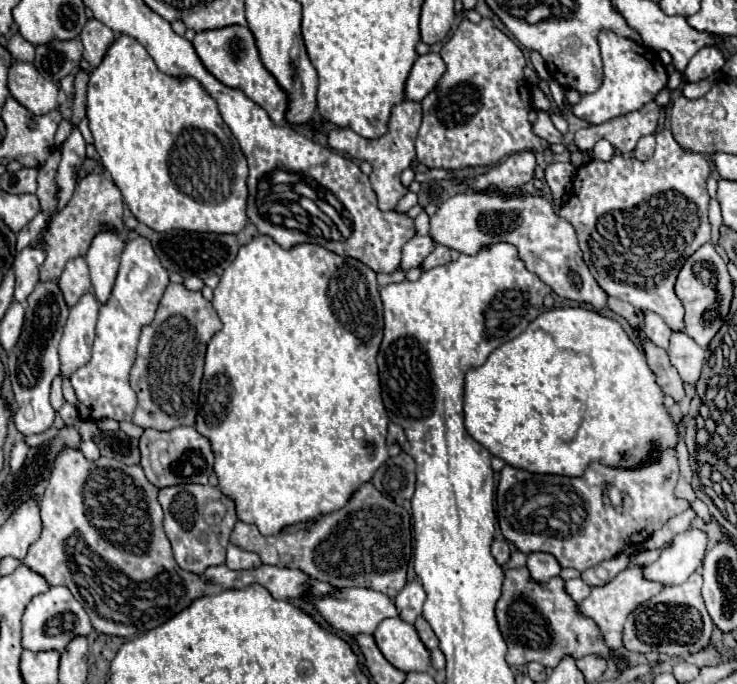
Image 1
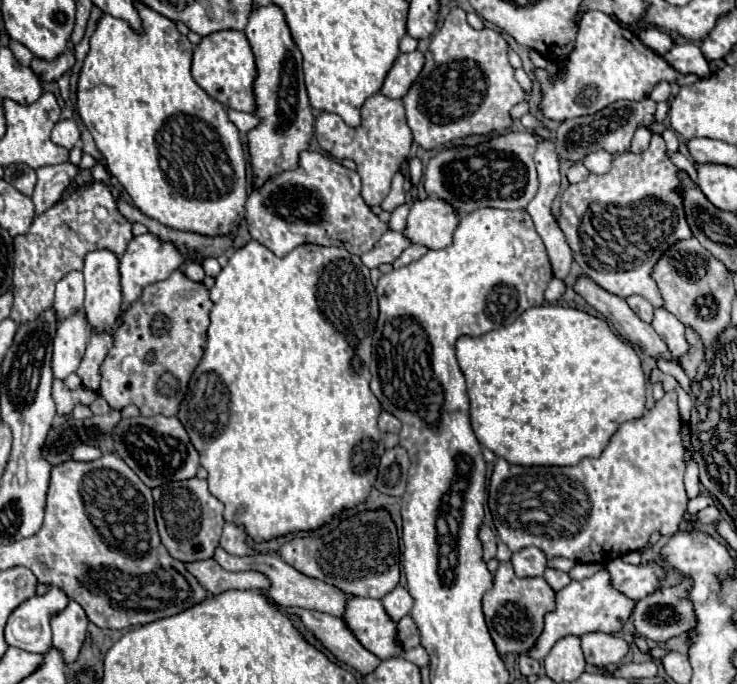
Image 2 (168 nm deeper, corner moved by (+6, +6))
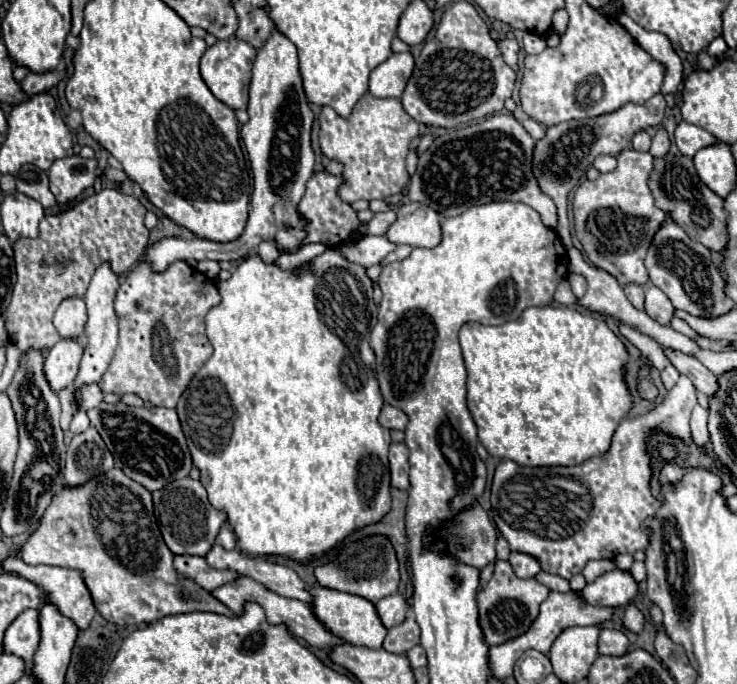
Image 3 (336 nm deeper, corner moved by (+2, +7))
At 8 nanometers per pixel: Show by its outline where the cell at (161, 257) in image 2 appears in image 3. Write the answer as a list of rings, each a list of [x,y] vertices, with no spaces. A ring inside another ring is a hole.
[[[273,29],[273,35],[265,43],[265,47],[257,51],[257,59],[253,63],[253,77],[251,77],[247,111],[249,111],[249,123],[245,123],[241,127],[241,139],[245,143],[249,163],[251,163],[251,171],[253,171],[253,195],[251,195],[249,221],[247,221],[247,227],[245,227],[243,235],[239,239],[231,241],[231,243],[215,243],[215,241],[209,241],[209,239],[199,239],[199,237],[195,237],[191,241],[189,239],[177,239],[177,237],[165,237],[145,251],[145,259],[153,265],[155,271],[165,271],[177,259],[183,259],[183,261],[213,259],[213,261],[235,263],[235,261],[241,261],[241,259],[249,257],[249,253],[253,253],[255,247],[261,241],[275,241],[279,251],[283,251],[283,253],[295,253],[303,247],[303,241],[307,237],[307,233],[305,233],[307,219],[303,219],[297,205],[299,205],[299,201],[305,193],[305,183],[313,175],[313,163],[315,163],[315,155],[313,155],[313,149],[311,149],[313,111],[309,109],[307,97],[305,97],[305,91],[303,91],[303,83],[301,83],[301,75],[299,75],[297,49],[277,29]]]

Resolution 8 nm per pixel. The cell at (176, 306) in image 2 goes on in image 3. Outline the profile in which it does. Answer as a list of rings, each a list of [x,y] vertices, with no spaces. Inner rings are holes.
[[[141,259],[121,281],[115,297],[119,345],[107,373],[99,381],[101,391],[135,393],[153,405],[175,407],[193,375],[213,355],[205,335],[205,315],[219,301],[217,285],[185,261],[175,261],[165,271],[155,273]]]

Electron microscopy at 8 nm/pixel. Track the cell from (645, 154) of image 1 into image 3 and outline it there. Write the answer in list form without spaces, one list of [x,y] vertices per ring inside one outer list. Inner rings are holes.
[[[639,131],[633,137],[633,149],[635,151],[649,151],[649,147],[651,147],[651,135],[647,131]]]

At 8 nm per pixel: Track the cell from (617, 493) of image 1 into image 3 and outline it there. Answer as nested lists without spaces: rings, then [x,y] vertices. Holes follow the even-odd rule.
[[[681,375],[677,385],[667,393],[663,403],[659,403],[647,415],[625,419],[619,423],[611,447],[607,453],[587,459],[581,465],[573,467],[523,467],[515,461],[501,461],[495,469],[493,485],[491,485],[491,507],[493,507],[493,521],[505,541],[509,543],[511,551],[527,553],[535,557],[545,573],[559,575],[563,579],[571,579],[573,575],[581,573],[587,561],[591,559],[613,559],[619,553],[633,555],[649,545],[649,533],[641,529],[645,517],[651,517],[657,511],[659,501],[649,491],[651,467],[649,455],[645,449],[645,439],[649,427],[661,427],[663,433],[671,437],[679,437],[685,443],[691,441],[689,429],[689,415],[691,409],[697,405],[697,389],[693,387],[691,379]]]

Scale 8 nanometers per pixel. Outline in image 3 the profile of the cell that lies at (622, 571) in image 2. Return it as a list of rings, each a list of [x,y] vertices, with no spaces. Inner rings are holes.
[[[617,569],[599,575],[593,583],[587,583],[577,593],[589,605],[619,607],[631,603],[631,599],[637,595],[637,583],[631,573]]]

